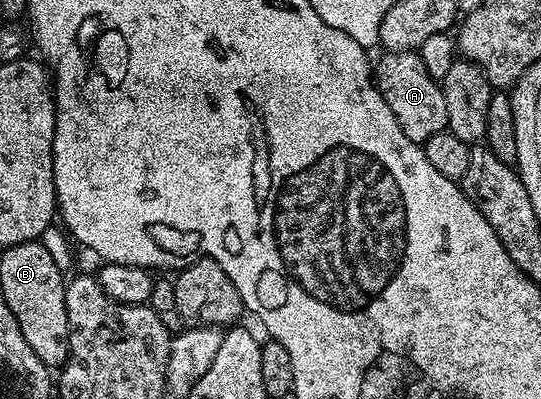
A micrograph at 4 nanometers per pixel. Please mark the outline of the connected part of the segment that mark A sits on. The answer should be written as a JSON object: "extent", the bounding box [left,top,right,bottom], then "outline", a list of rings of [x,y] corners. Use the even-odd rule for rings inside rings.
{"extent":[373,50,447,145],"outline":[[[418,50],[414,51],[387,51],[376,62],[373,67],[373,78],[375,88],[385,97],[385,105],[393,109],[393,117],[397,117],[397,125],[401,125],[401,133],[409,137],[409,141],[422,145],[433,137],[433,133],[441,133],[447,130],[447,119],[443,116],[445,110],[445,93],[443,92],[440,80],[429,77],[425,69],[425,61],[421,61]]]}

